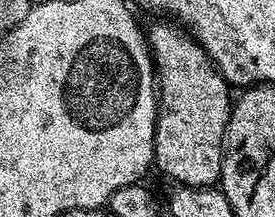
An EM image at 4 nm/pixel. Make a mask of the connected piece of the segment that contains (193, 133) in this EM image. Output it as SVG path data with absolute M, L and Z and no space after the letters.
M158 19L151 29L148 29L148 44L154 58L154 67L158 74L158 118L154 132L154 165L162 168L178 185L208 185L219 184L222 175L222 144L224 131L230 118L232 108L231 86L214 68L212 59L182 27L166 19Z

